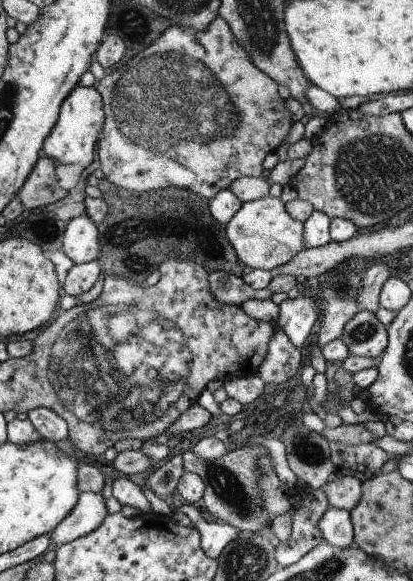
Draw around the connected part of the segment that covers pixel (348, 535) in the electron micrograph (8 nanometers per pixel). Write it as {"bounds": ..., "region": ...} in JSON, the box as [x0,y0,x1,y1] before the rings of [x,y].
{"bounds":[318,507,354,547],"region":[[[337,507],[329,508],[318,522],[323,540],[336,547],[350,547],[354,542],[354,526],[350,511]]]}

